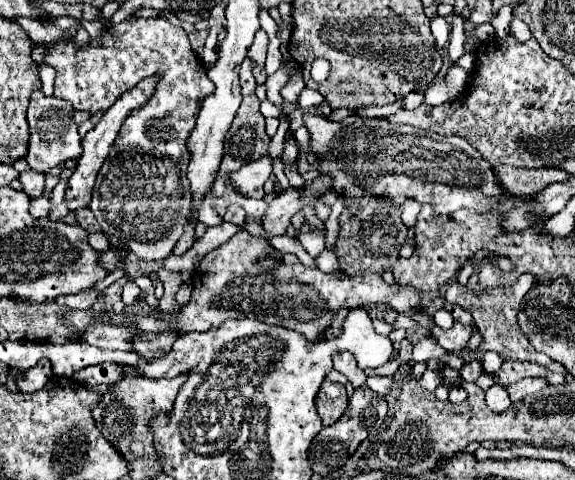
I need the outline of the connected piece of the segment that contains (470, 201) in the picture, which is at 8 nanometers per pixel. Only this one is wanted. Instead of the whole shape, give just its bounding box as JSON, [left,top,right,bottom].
[304,114,504,216]

